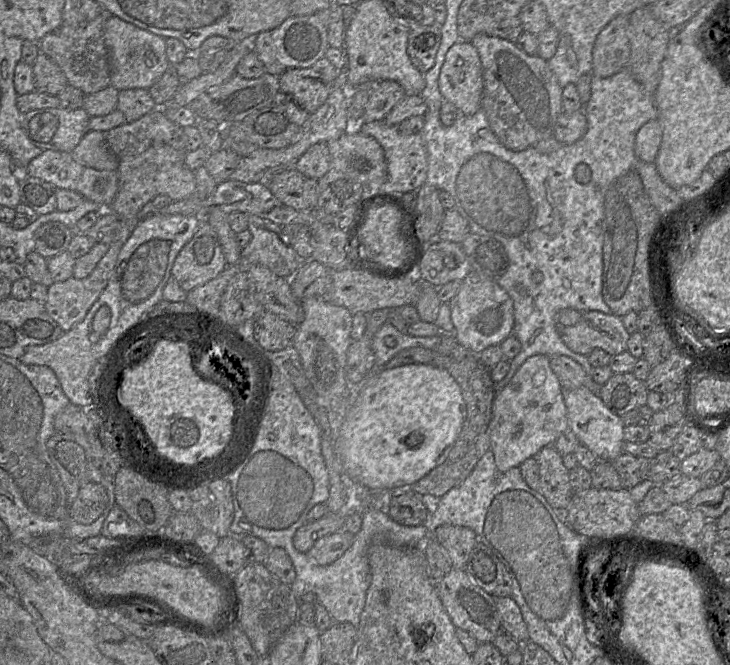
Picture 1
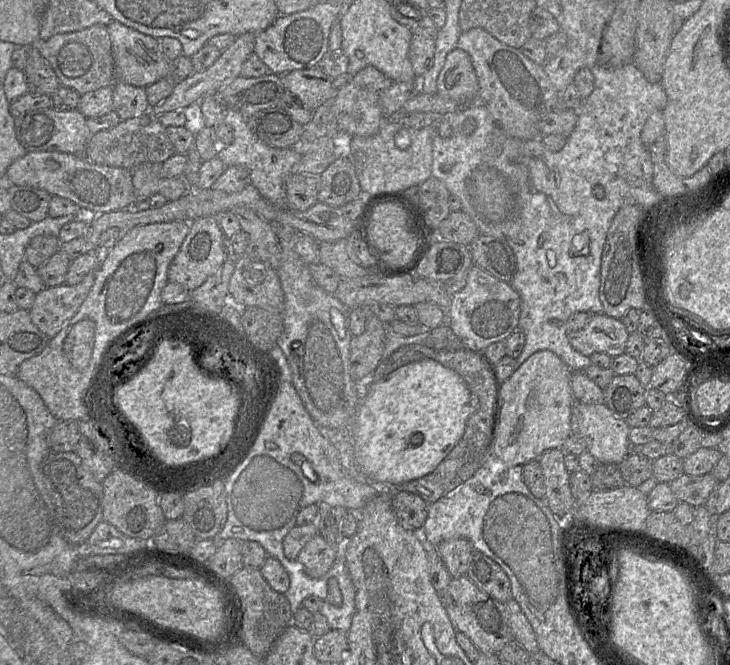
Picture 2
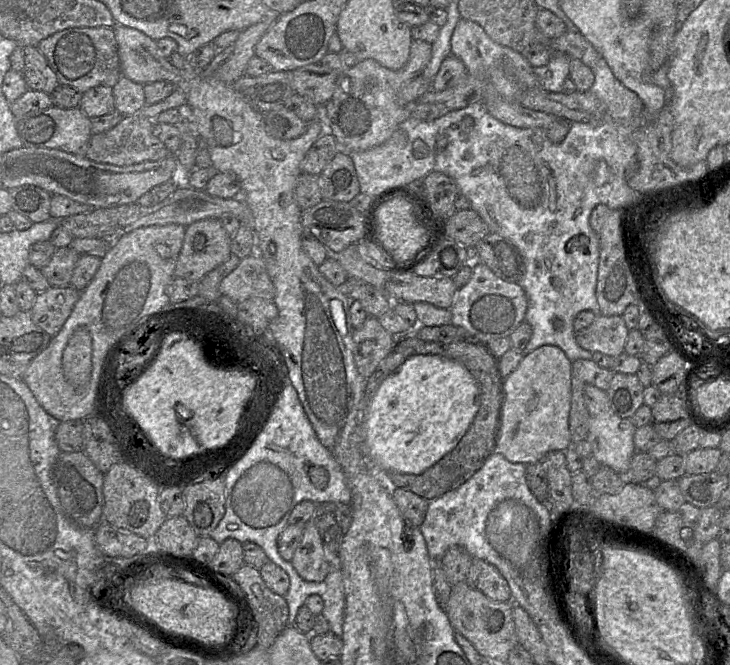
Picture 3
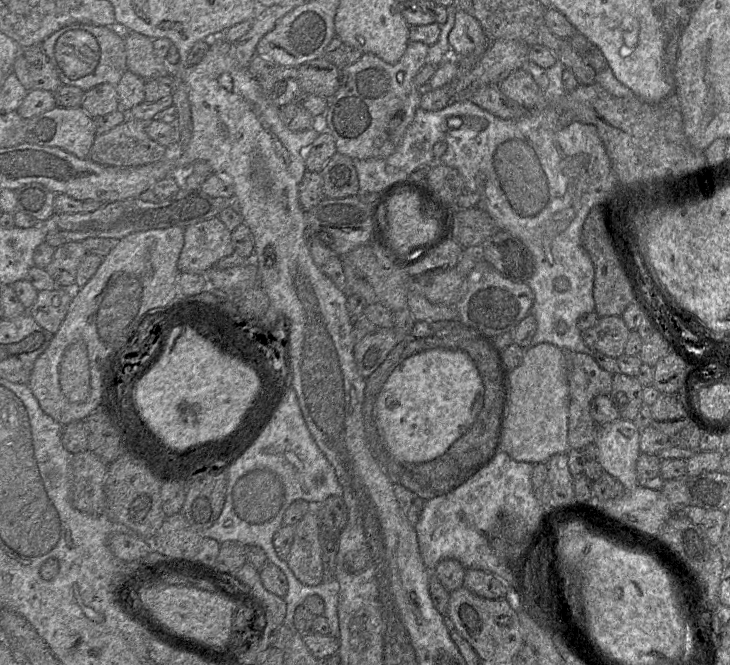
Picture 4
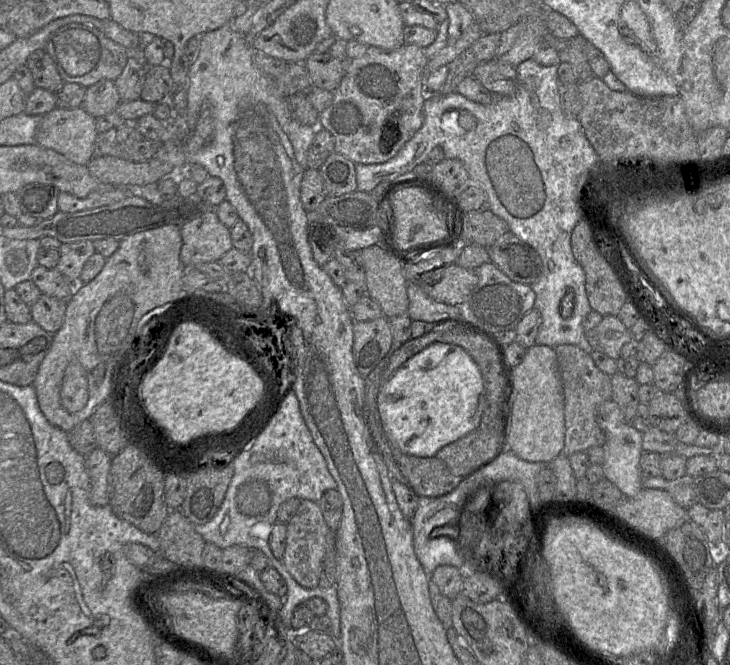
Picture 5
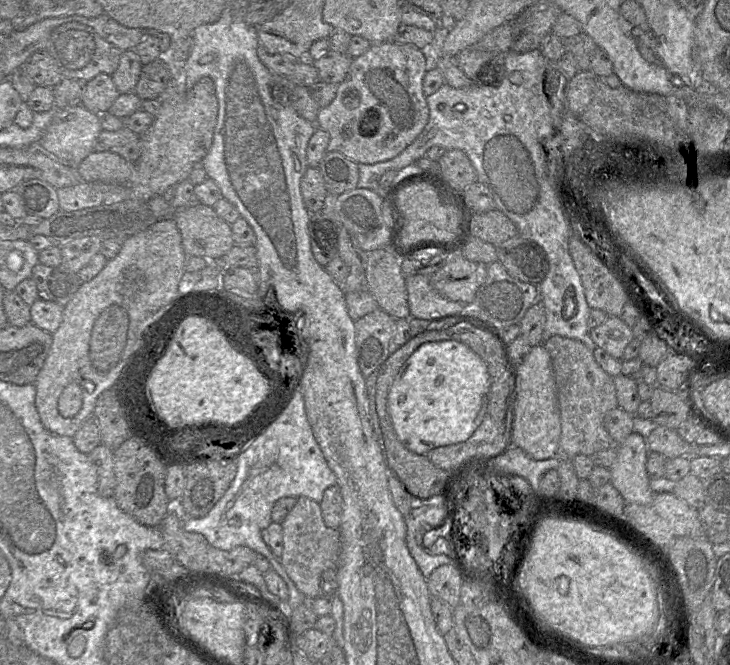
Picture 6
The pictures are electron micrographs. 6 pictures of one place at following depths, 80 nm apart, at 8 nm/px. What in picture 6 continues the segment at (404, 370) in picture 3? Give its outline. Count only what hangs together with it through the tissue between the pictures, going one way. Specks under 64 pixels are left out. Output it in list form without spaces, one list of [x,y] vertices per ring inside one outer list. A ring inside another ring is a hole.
[[[454,340],[426,342],[402,365],[388,393],[388,413],[394,431],[410,451],[426,455],[434,448],[466,441],[482,423],[488,408],[489,374],[485,362],[470,347]]]

